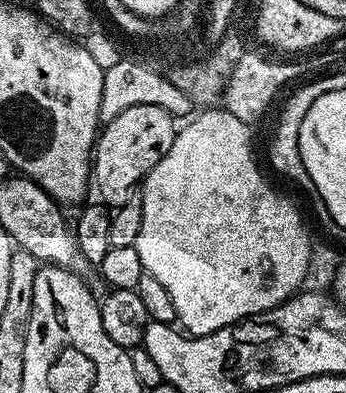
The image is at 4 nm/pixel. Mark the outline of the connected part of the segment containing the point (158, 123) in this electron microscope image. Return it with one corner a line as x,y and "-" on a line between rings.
152,105
129,107
129,111
121,111
117,119
106,122
93,150
93,185
99,188
98,200
108,207
130,201
147,172
169,151
176,132
177,125
171,114

